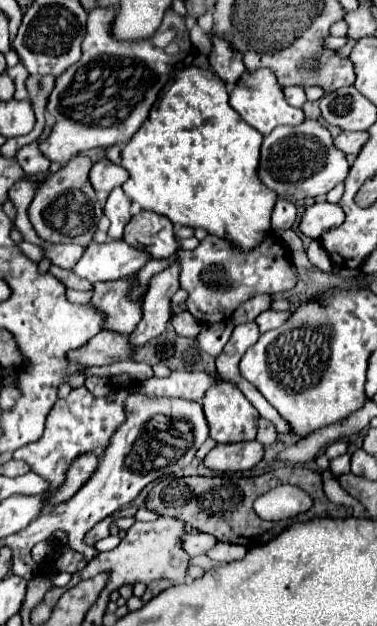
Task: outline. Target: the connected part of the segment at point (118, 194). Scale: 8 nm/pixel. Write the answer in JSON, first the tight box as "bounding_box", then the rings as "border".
{"bounding_box":[105,188,131,240],"border":[[[115,188],[107,202],[105,202],[105,214],[107,218],[111,220],[111,226],[109,226],[109,238],[117,240],[117,238],[123,238],[123,228],[127,226],[127,222],[131,220],[131,212],[129,212],[129,206],[131,206],[131,200],[125,196],[125,192],[121,188]]]}

